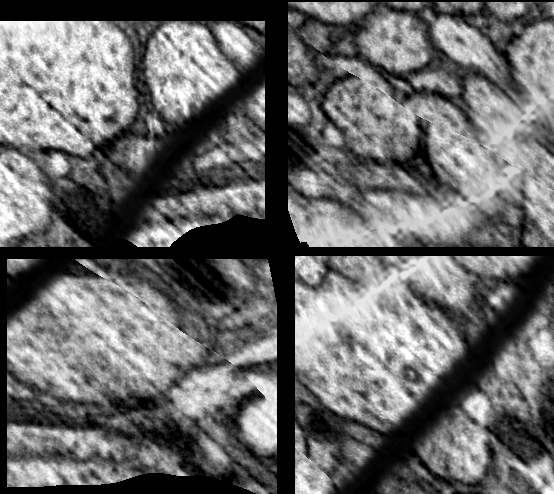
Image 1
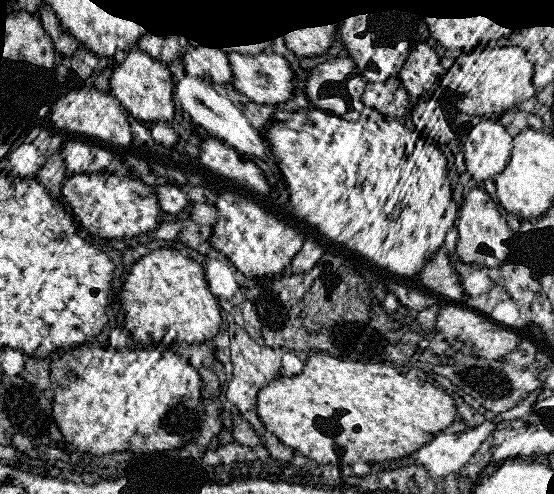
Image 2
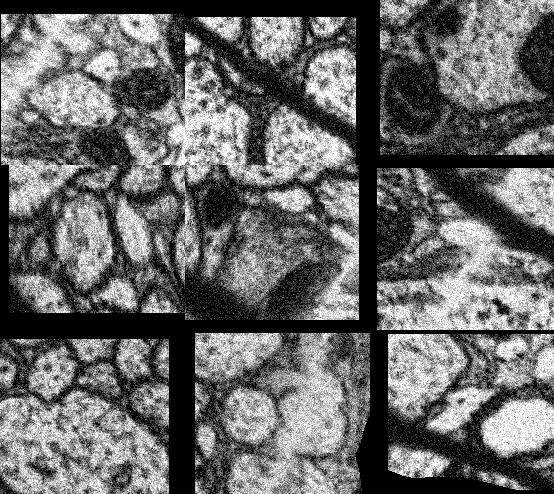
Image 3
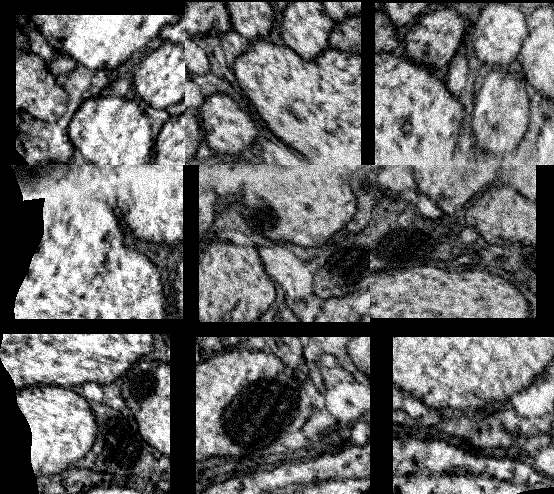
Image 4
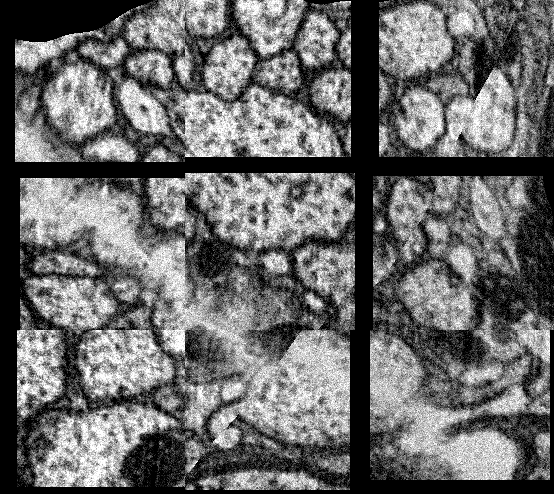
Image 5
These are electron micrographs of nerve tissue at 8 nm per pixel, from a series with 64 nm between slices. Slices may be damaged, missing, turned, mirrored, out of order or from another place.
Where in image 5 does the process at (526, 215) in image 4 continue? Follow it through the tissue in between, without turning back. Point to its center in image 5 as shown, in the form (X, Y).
(433, 295)

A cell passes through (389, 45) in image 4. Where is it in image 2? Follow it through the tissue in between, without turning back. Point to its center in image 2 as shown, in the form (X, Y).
(389, 98)

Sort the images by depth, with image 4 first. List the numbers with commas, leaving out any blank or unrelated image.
4, 3, 5, 1, 2

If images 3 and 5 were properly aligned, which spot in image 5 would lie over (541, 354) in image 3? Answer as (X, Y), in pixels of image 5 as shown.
(508, 387)

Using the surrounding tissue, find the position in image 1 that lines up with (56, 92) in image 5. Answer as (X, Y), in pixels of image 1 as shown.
(376, 40)

